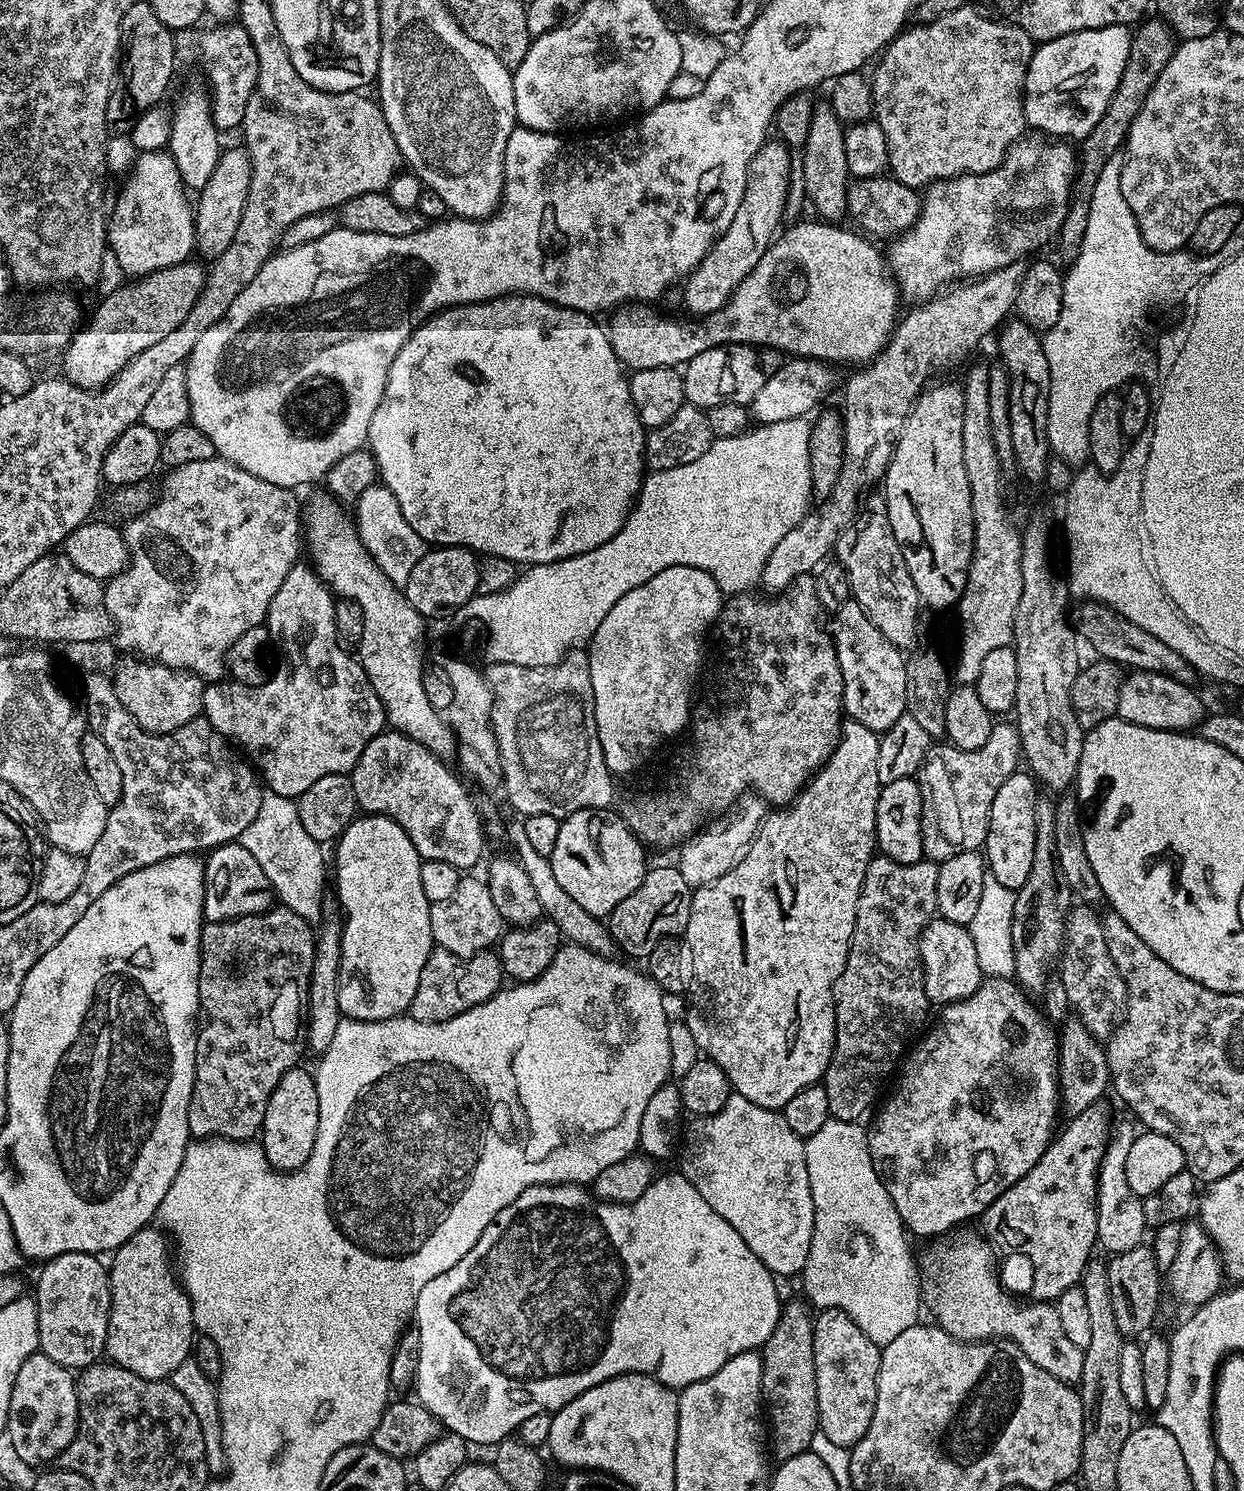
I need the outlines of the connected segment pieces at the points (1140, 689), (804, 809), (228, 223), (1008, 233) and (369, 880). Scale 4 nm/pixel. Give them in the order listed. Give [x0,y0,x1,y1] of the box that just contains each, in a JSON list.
[[1116,670,1206,732],[683,719,882,1110],[194,147,252,258],[886,138,1078,301],[334,814,434,1022]]

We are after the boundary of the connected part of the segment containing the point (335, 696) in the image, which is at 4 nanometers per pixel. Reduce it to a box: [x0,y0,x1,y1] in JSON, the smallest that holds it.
[202,562,386,798]

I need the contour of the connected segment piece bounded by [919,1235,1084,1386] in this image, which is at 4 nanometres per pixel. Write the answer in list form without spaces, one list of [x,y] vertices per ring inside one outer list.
[[[983,1235],[960,1236],[957,1240],[944,1238],[932,1242],[919,1265],[920,1286],[922,1289],[922,1304],[932,1311],[931,1319],[937,1328],[946,1330],[955,1340],[979,1342],[981,1340],[1009,1340],[1014,1342],[1046,1374],[1054,1374],[1062,1382],[1076,1386],[1082,1378],[1082,1358],[1084,1349],[1074,1346],[1070,1337],[1062,1330],[1062,1321],[1058,1319],[1058,1310],[1048,1302],[1027,1302],[1023,1304],[1015,1300],[1006,1289],[1000,1285],[1000,1276],[996,1273],[996,1260],[992,1257],[993,1245]]]

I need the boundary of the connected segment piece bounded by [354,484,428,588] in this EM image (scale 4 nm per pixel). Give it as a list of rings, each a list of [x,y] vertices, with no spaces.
[[[383,484],[367,487],[354,502],[354,508],[354,526],[360,541],[386,578],[396,587],[402,588],[409,581],[414,566],[428,551],[428,545],[403,517],[398,500]]]

